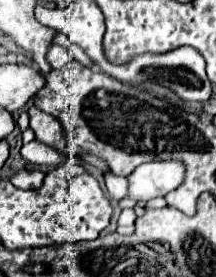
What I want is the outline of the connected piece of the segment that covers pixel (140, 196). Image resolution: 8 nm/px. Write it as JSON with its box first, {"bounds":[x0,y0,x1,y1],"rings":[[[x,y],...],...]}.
{"bounds":[128,161,186,201],"rings":[[[154,161],[144,163],[134,169],[128,177],[130,189],[128,197],[136,201],[150,201],[154,197],[164,197],[184,181],[186,167],[180,161]]]}

